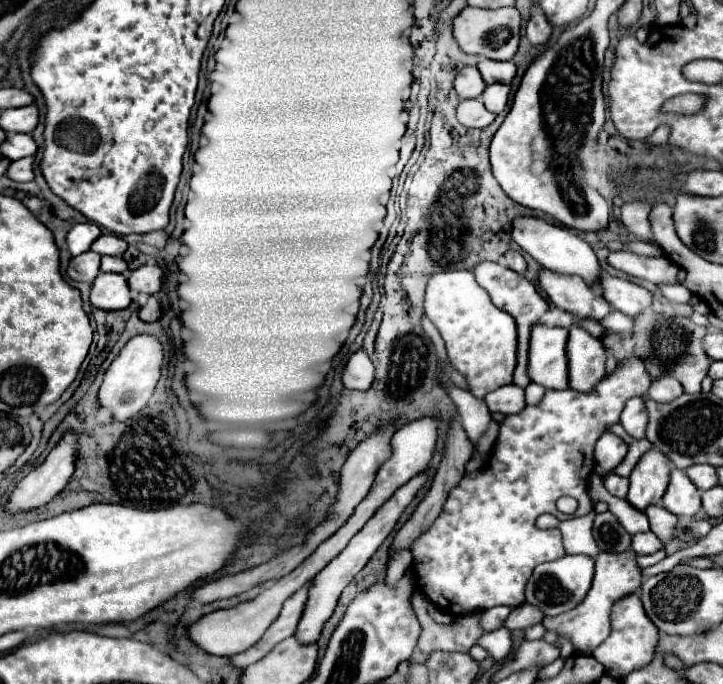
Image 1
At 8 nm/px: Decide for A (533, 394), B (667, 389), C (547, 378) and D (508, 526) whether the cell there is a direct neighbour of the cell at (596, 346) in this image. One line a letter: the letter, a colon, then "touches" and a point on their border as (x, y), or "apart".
A: apart
B: apart
C: touches (567, 359)
D: touches (591, 389)

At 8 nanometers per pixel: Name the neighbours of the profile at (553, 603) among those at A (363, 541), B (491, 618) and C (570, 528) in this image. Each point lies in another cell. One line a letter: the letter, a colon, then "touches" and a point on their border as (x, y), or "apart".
A: apart
B: apart
C: touches (581, 554)

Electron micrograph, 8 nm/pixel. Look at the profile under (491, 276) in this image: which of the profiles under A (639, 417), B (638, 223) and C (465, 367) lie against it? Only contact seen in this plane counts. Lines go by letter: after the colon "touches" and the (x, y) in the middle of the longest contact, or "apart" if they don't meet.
A: apart
B: apart
C: touches (505, 312)

